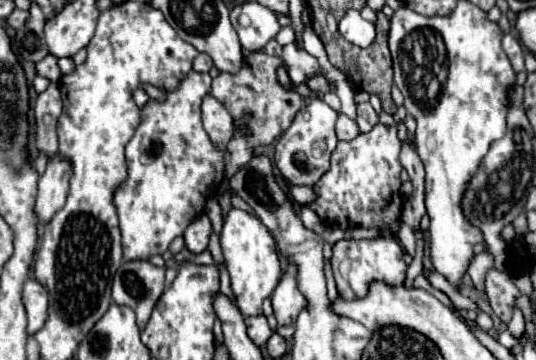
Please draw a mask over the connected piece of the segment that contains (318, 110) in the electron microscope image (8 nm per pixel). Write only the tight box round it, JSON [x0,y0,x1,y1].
[275,98,339,186]

